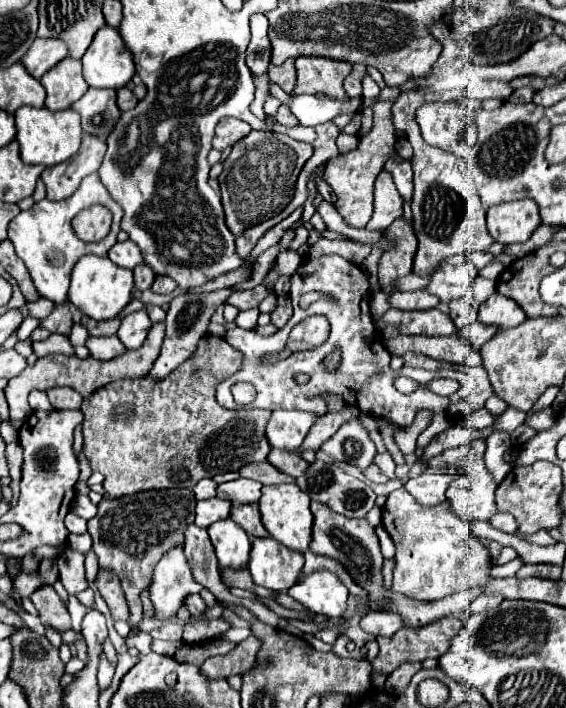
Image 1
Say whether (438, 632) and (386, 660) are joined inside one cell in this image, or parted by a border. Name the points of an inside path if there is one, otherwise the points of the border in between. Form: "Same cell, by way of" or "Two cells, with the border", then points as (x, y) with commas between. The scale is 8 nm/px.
Same cell, by way of (413, 647)

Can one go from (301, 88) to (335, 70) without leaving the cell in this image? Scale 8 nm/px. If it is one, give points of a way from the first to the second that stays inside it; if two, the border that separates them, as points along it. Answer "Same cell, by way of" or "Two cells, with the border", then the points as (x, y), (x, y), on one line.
Same cell, by way of (320, 84)

